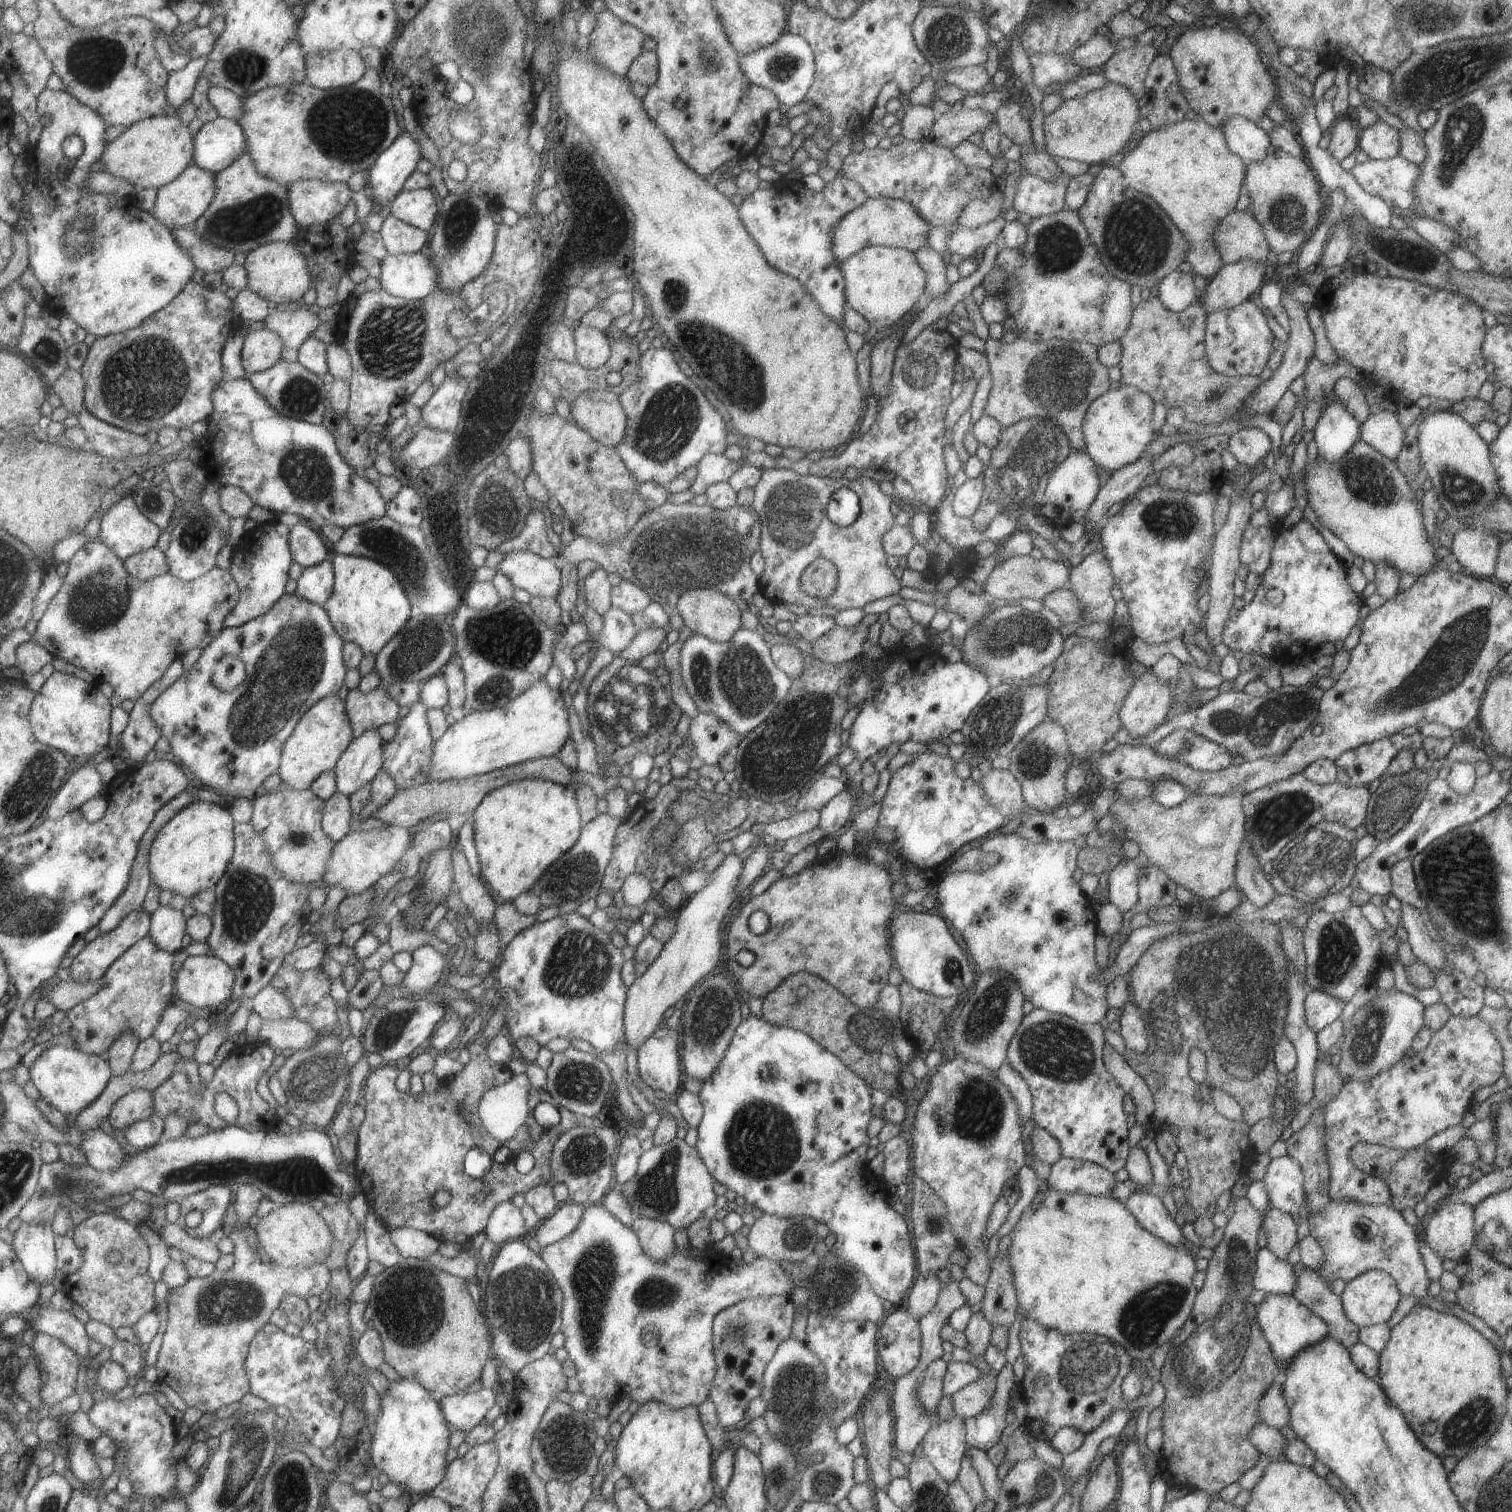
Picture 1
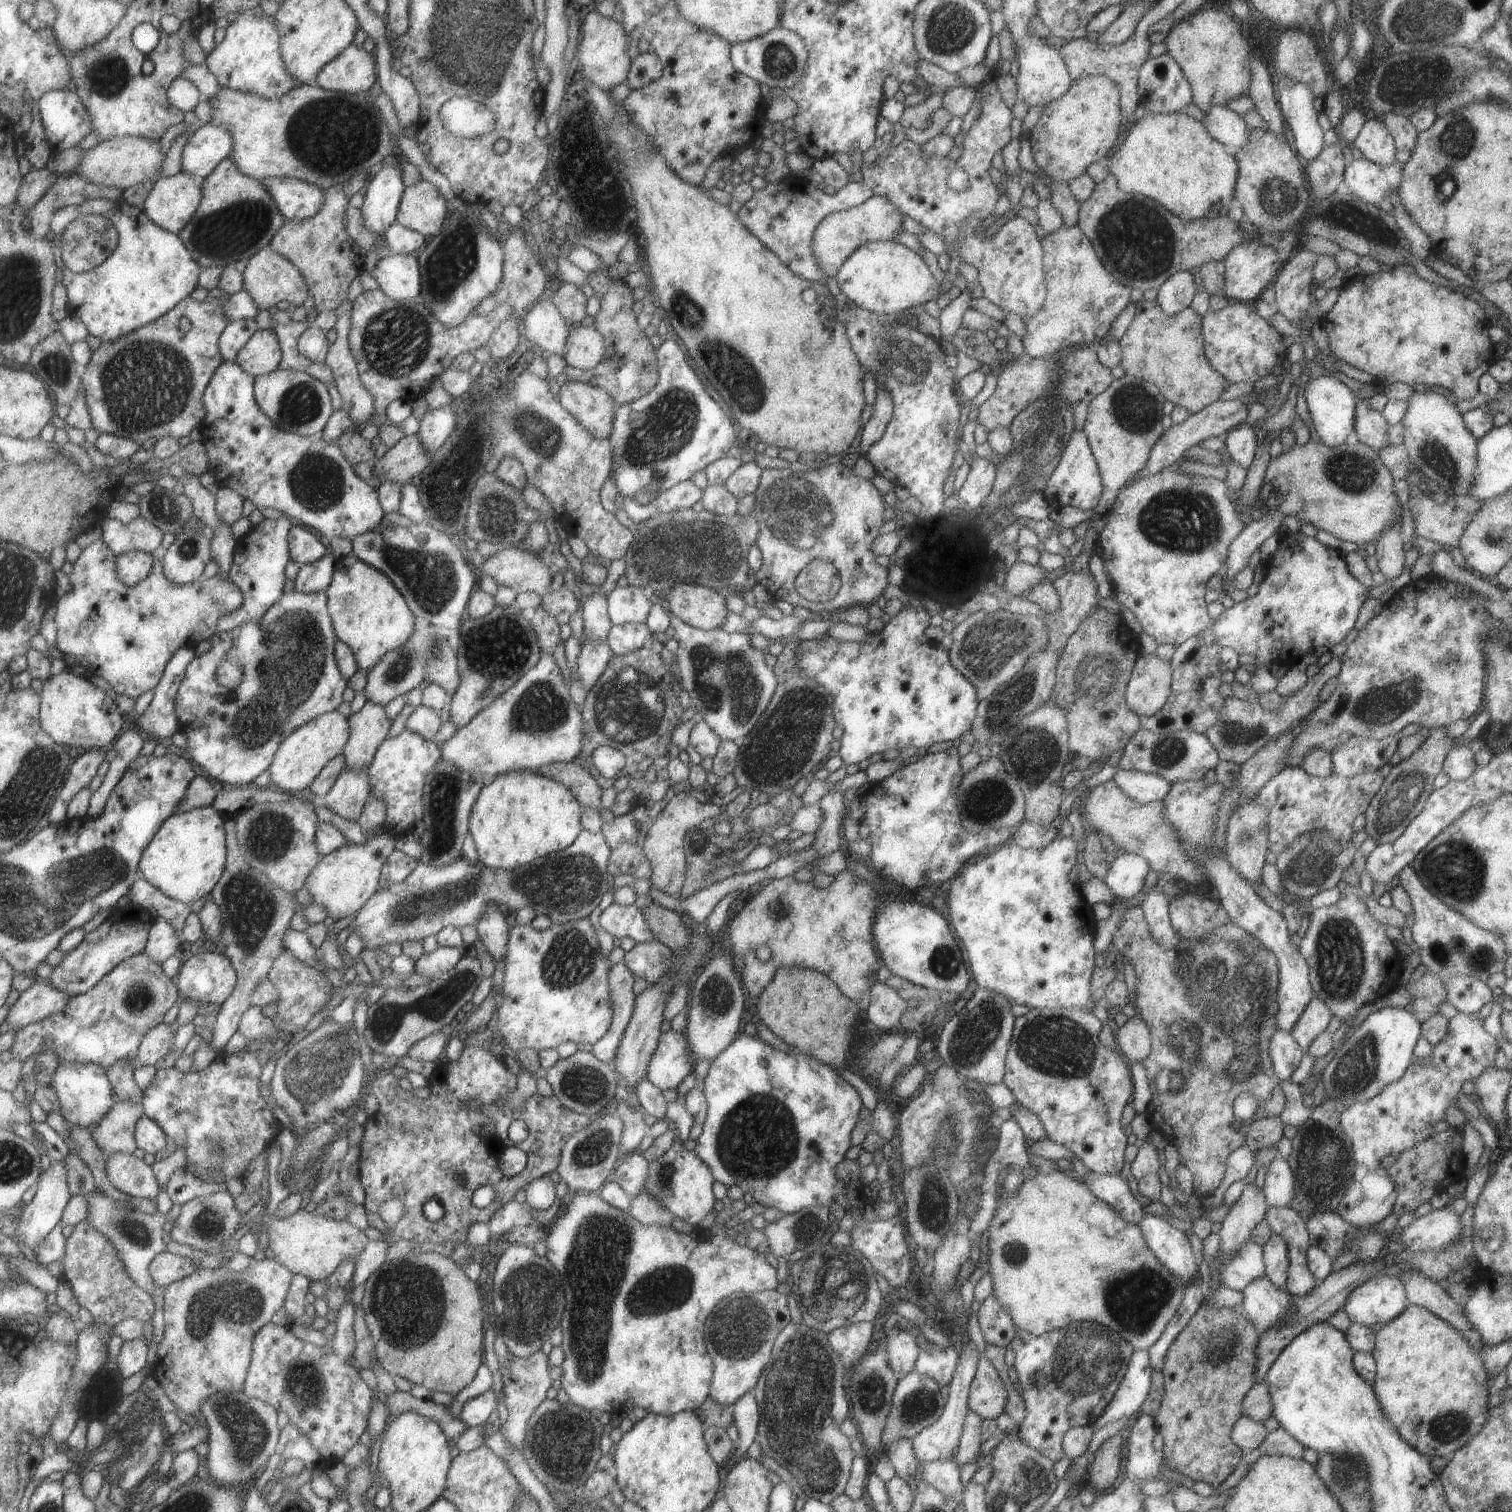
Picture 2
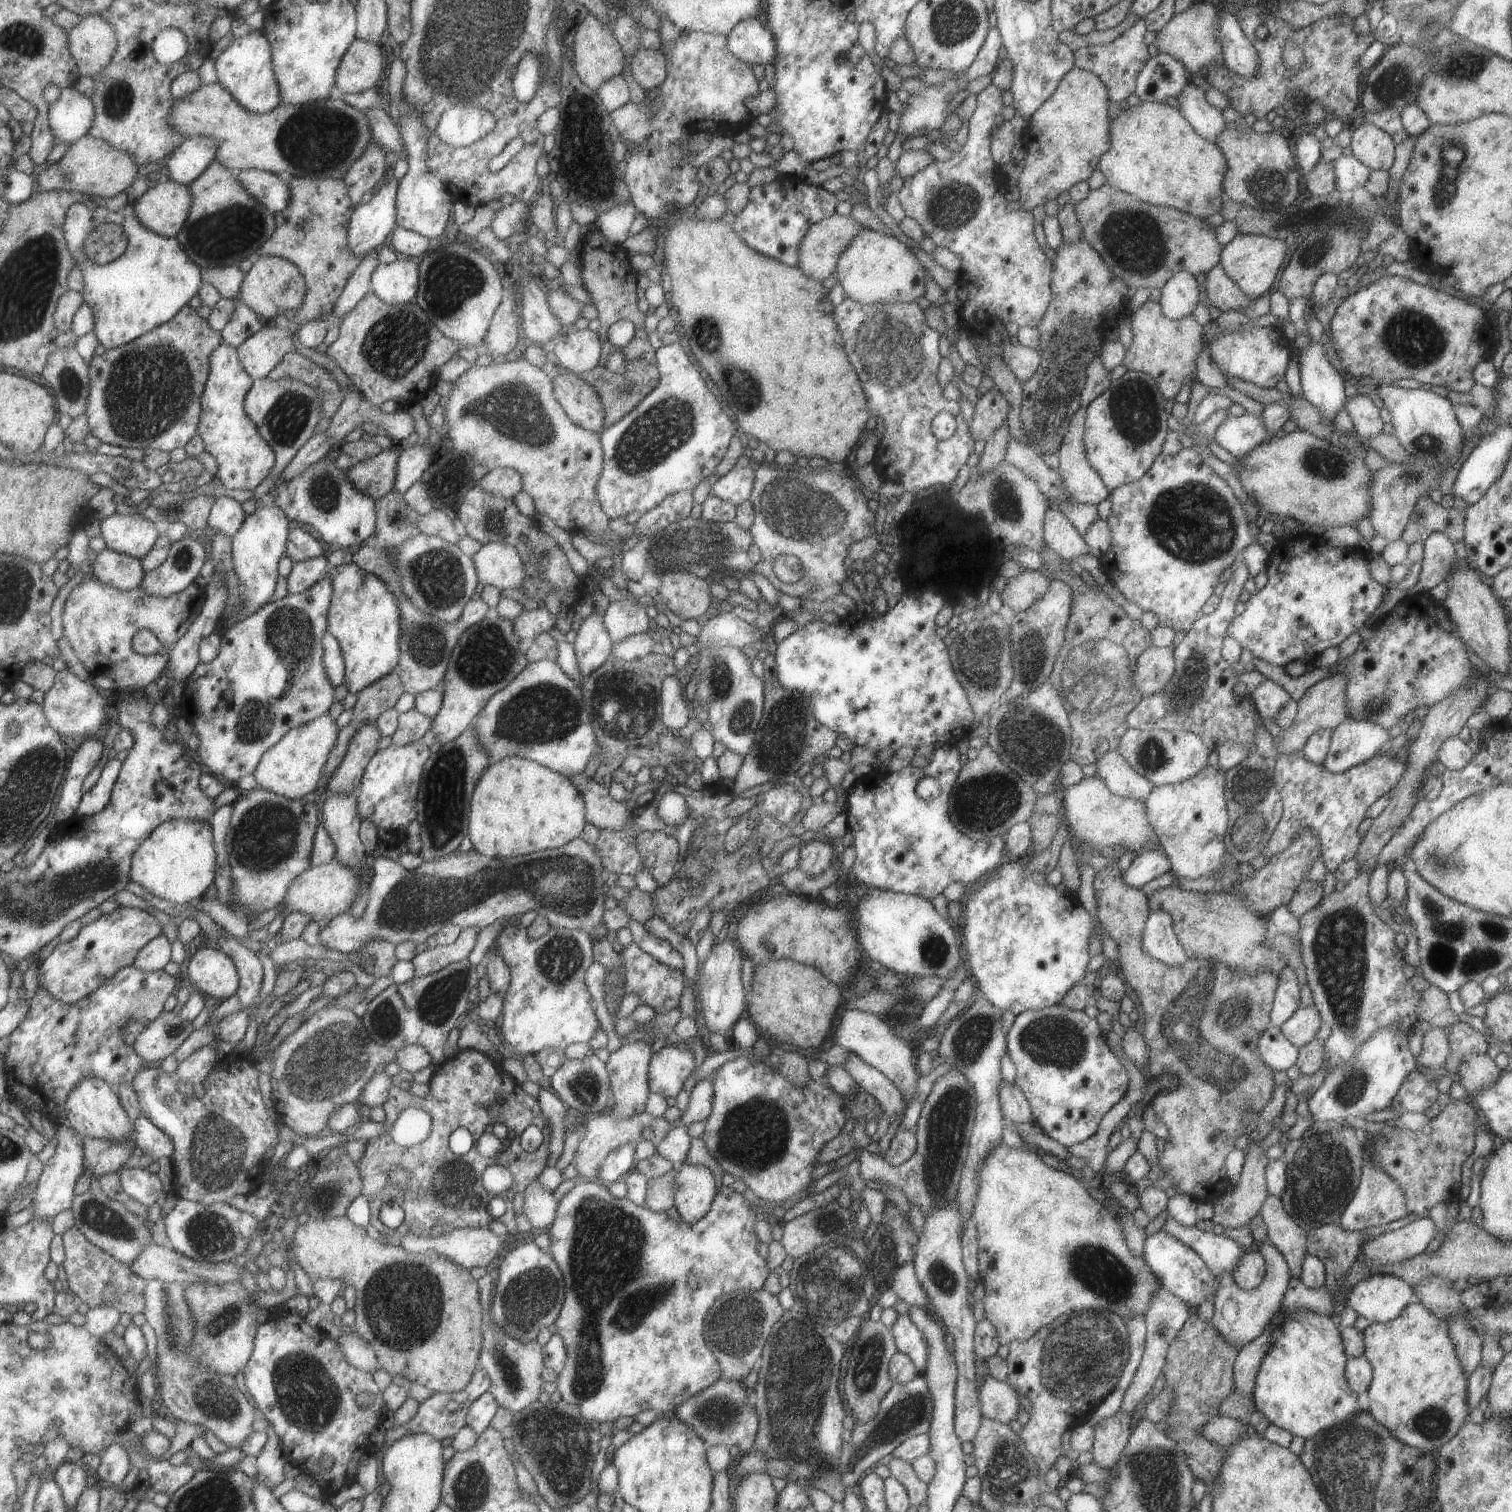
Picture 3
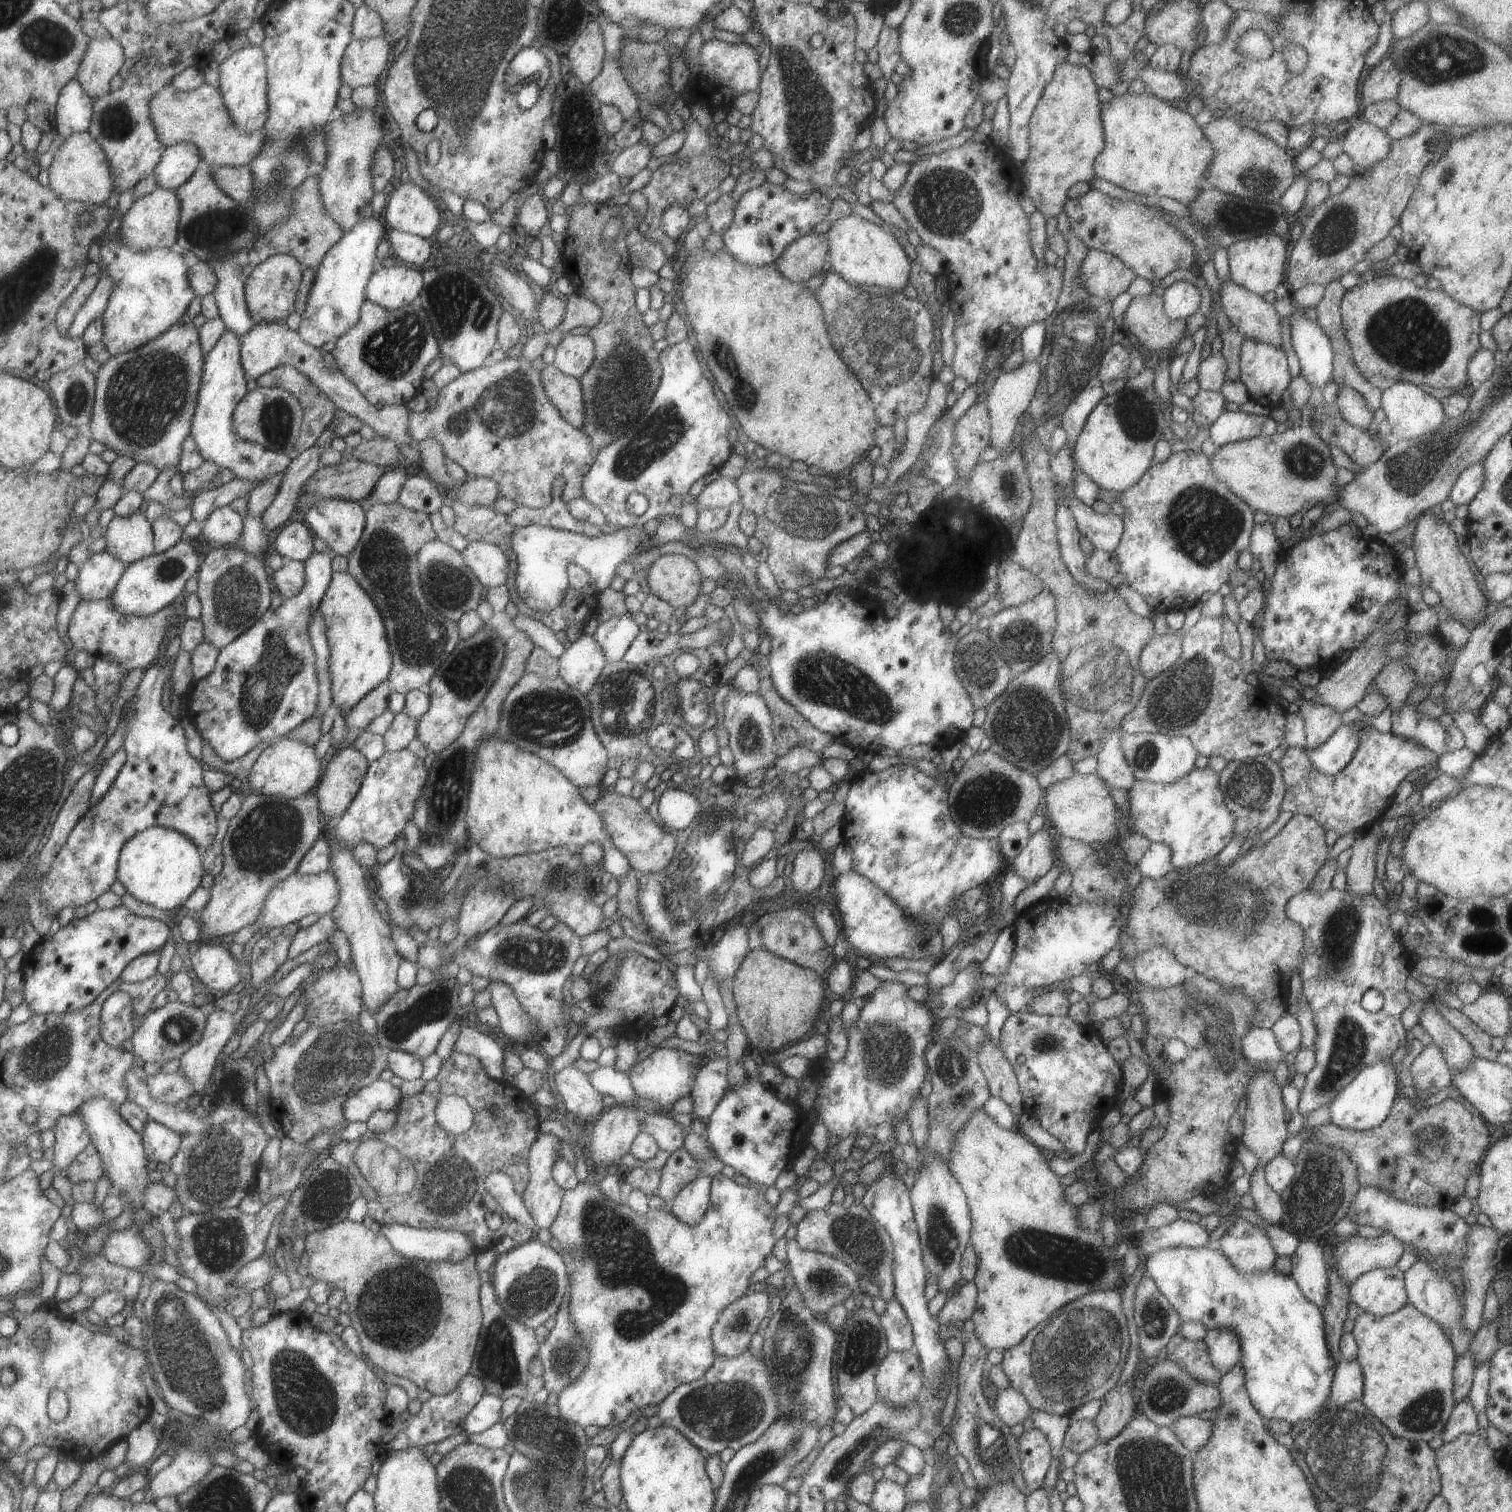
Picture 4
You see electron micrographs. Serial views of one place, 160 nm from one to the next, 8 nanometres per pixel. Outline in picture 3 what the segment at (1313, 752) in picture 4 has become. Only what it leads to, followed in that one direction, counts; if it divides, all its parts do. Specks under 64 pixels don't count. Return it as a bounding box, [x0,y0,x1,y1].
[1322,715,1391,773]

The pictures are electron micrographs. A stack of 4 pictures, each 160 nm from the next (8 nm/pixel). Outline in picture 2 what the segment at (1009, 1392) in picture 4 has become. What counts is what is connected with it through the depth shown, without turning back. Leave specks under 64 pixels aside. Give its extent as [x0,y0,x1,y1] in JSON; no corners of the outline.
[968,1356,1007,1419]

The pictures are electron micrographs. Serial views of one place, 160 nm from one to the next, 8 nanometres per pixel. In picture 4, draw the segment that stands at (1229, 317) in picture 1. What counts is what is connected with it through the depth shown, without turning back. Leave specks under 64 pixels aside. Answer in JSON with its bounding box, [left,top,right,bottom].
[1238,338,1291,410]

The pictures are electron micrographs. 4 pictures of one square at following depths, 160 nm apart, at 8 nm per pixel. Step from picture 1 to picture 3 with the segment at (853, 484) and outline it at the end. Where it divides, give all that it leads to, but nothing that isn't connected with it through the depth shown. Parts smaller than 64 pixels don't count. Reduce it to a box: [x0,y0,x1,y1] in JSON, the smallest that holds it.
[749,463,874,606]

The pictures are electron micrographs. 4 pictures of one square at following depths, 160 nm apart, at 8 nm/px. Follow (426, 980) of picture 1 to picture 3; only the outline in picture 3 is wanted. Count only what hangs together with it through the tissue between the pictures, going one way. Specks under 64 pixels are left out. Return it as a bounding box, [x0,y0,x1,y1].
[413,927,481,976]

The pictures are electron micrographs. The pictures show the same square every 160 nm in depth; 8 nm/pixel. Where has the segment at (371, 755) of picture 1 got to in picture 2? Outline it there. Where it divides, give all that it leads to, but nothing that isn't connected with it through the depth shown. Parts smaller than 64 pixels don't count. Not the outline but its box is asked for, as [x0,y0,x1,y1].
[321,767,372,821]

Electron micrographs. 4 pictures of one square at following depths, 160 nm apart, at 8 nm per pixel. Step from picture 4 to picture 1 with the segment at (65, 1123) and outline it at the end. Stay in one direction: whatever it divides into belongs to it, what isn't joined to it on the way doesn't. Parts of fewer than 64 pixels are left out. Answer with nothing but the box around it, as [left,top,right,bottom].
[12,1221,57,1284]

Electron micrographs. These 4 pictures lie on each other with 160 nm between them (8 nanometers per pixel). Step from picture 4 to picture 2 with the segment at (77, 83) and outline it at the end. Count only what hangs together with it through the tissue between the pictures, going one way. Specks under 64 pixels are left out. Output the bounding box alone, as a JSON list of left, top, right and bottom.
[39,90,94,154]

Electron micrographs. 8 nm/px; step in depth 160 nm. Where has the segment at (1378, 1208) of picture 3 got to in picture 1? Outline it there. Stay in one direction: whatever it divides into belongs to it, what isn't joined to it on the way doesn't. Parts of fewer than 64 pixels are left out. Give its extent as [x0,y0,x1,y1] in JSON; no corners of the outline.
[1323,1014,1502,1205]

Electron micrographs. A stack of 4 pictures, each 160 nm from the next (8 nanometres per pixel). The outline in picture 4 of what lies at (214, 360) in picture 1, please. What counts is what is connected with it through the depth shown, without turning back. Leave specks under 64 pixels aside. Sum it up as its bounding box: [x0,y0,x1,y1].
[91,314,206,472]

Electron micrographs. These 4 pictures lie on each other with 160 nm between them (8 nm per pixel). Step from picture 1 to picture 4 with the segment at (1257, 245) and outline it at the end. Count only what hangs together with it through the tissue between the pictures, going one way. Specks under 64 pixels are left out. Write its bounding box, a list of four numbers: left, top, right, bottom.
[1062,188,1195,284]

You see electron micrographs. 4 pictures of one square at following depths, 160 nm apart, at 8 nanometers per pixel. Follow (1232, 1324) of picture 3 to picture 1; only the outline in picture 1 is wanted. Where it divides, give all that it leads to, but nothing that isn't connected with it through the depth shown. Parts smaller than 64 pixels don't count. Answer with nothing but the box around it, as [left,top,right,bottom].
[1262,1207,1300,1261]

